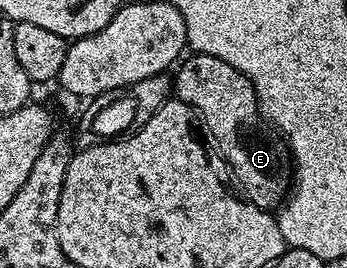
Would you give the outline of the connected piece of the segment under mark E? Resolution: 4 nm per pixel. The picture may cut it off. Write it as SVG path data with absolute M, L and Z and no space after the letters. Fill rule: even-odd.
M197 52L189 56L190 59L187 57L177 67L178 75L172 78L177 101L194 107L225 165L234 169L242 185L241 193L261 210L277 211L292 190L292 155L273 129L266 130L267 123L260 113L258 93L253 84L232 68L232 64L216 56Z

